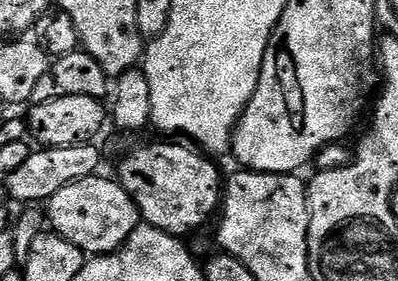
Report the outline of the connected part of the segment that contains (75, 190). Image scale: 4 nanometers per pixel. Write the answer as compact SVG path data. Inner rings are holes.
M104 175L86 177L69 183L57 191L45 205L45 217L50 228L64 237L85 255L106 255L120 249L141 224L139 208L123 190L118 180Z

